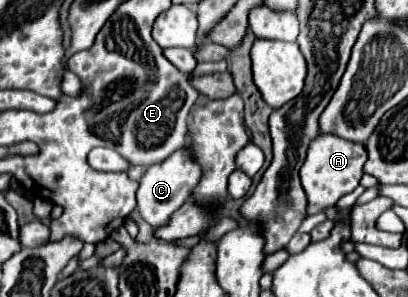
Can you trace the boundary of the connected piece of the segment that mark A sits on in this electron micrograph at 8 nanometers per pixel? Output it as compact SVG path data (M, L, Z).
M320 133L308 149L308 157L300 169L302 187L308 197L308 215L320 213L324 207L336 205L338 199L350 191L354 191L362 177L362 165L366 161L366 149L360 143L342 139L338 135Z

